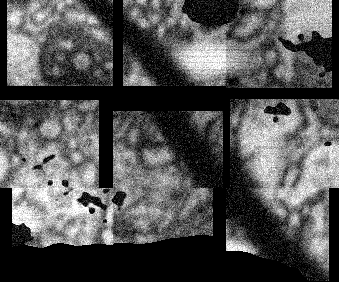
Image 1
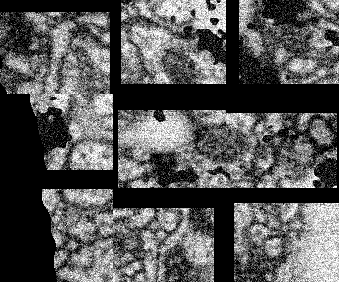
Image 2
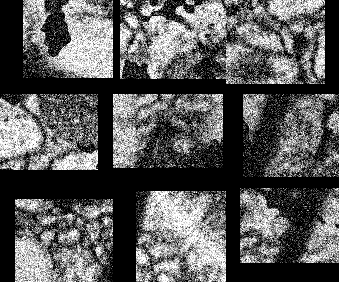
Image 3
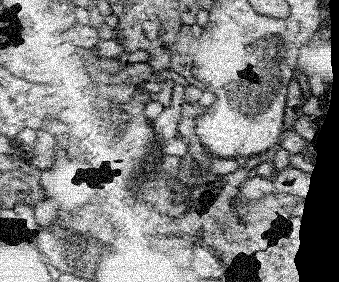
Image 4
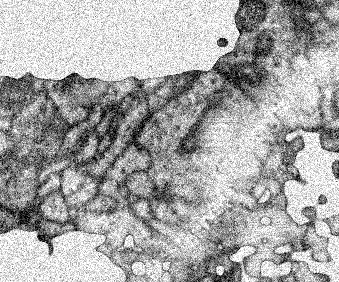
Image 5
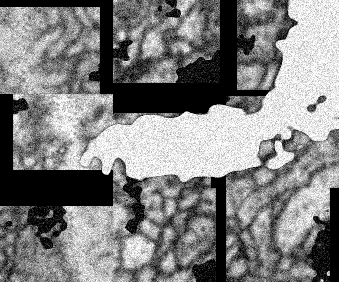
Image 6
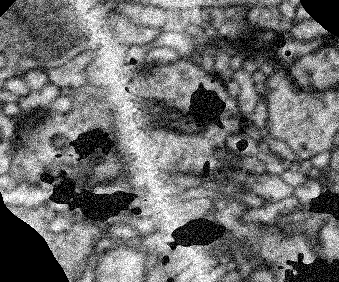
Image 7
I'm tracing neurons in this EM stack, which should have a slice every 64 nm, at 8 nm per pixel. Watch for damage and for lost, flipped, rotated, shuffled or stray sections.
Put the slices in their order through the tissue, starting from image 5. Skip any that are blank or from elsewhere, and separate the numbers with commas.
5, 7, 6, 2, 1, 3, 4

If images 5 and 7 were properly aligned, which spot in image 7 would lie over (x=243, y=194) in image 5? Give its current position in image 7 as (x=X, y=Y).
(x=209, y=42)

